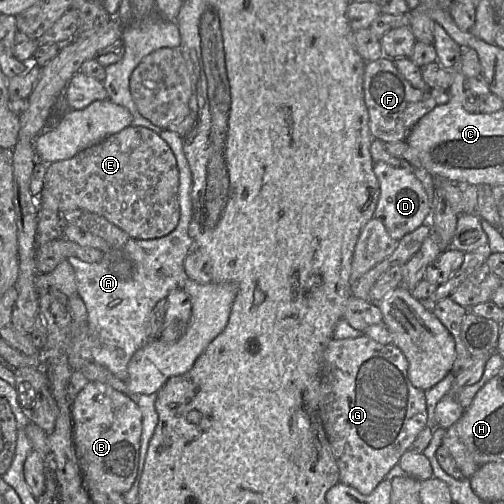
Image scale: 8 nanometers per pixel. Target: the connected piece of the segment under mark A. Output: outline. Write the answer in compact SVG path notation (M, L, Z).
M163 130L158 134L171 148L179 170L179 206L180 219L177 227L169 234L154 239L134 239L132 237L120 248L112 248L103 253L102 259L95 263L84 262L78 257L71 256L67 260L71 264L76 277L77 293L83 300L87 311L87 326L93 336L91 349L92 361L104 366L119 379L125 381L128 375L128 363L133 354L150 340L146 334L146 321L154 306L166 299L169 292L182 286L184 275L184 260L194 248L194 242L188 233L191 219L191 186L192 174L183 151L183 137L177 132Z

